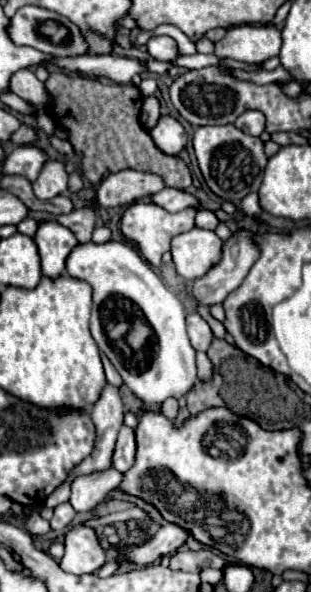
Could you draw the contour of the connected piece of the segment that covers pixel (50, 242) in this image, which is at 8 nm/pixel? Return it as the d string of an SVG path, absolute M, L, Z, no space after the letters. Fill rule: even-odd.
M41 219L37 221L37 233L35 233L35 245L39 249L41 257L41 269L47 277L63 275L65 273L65 259L75 247L77 239L71 235L67 227L57 223L55 219Z

